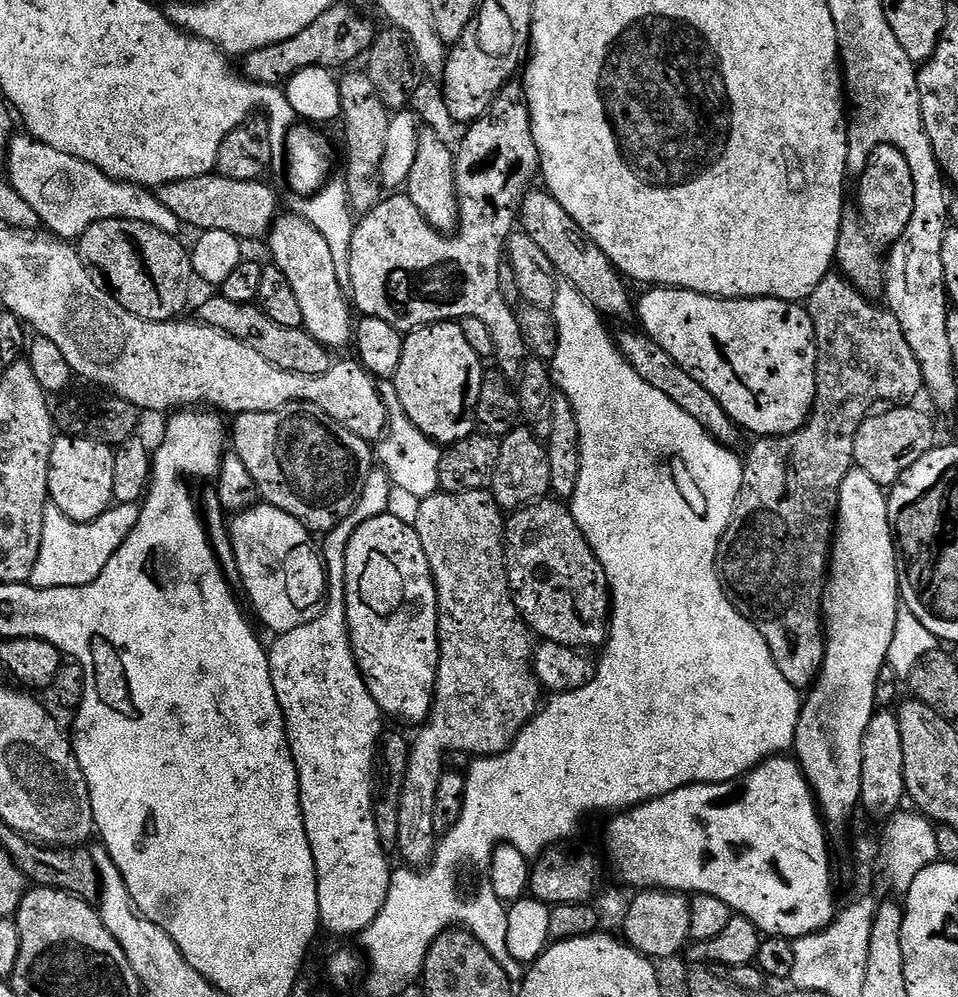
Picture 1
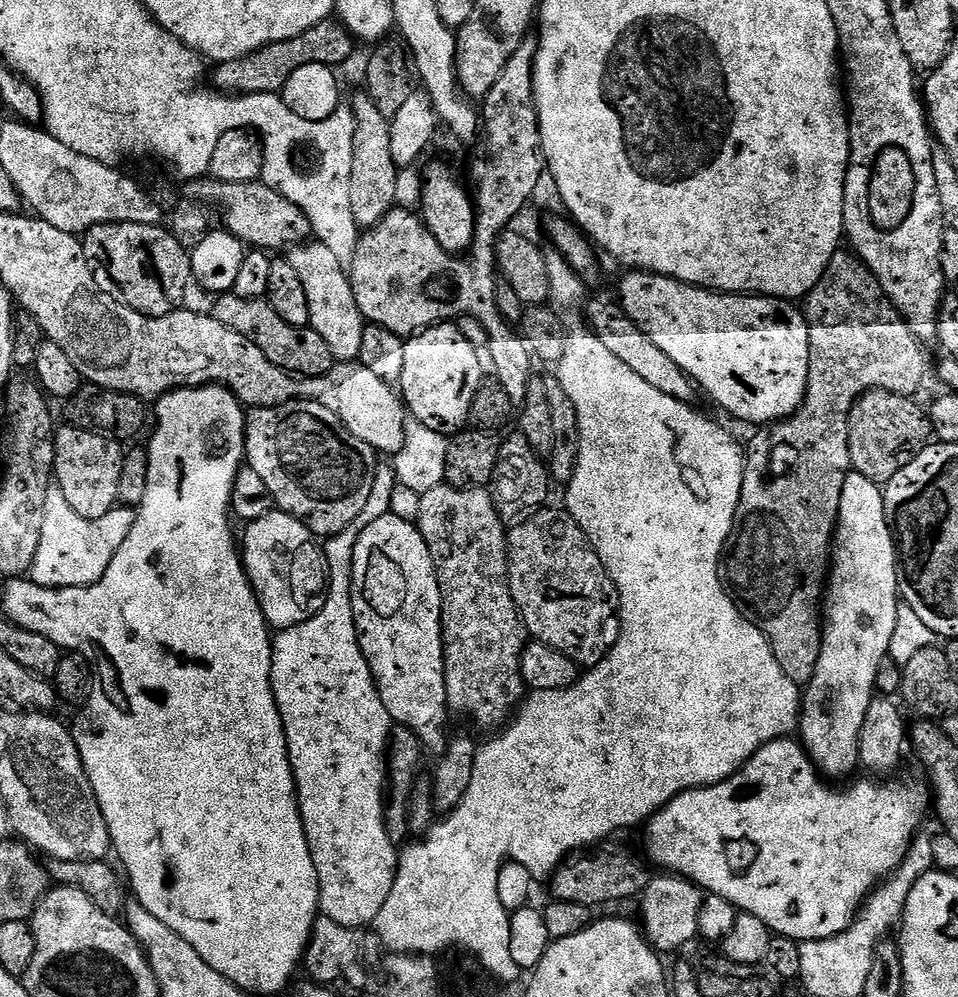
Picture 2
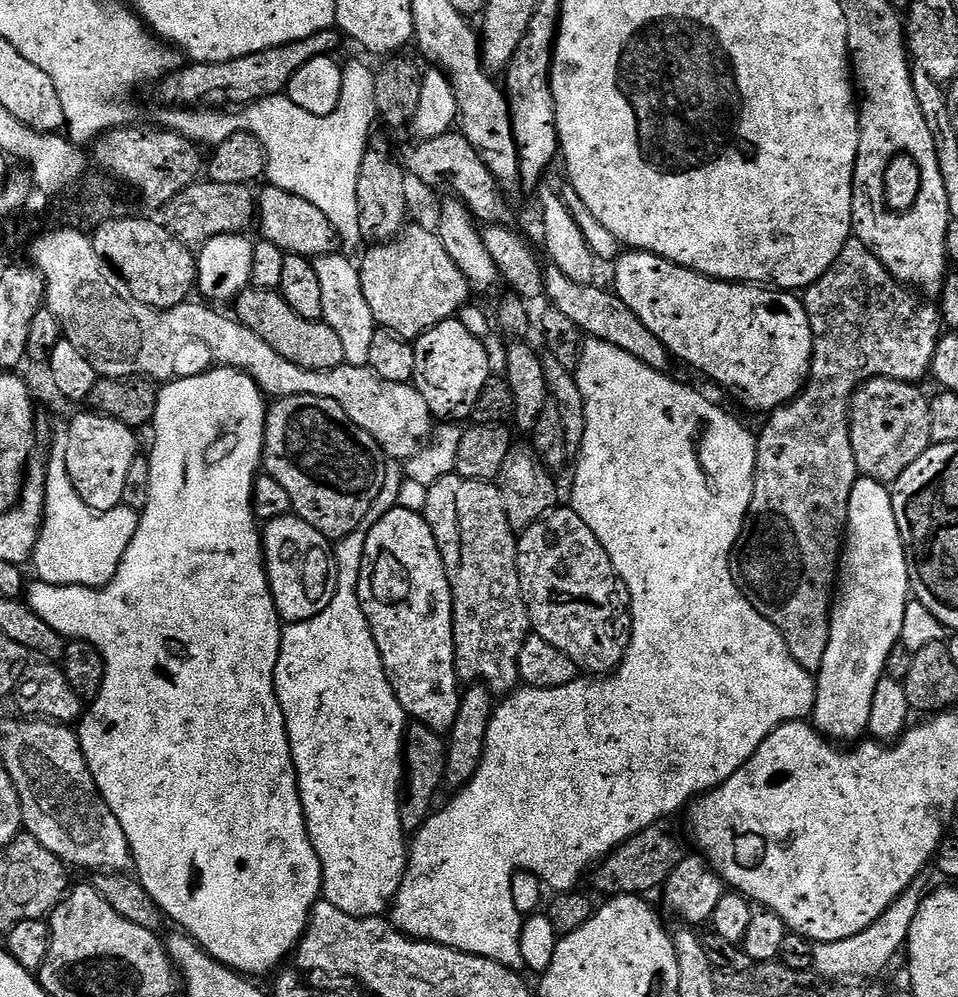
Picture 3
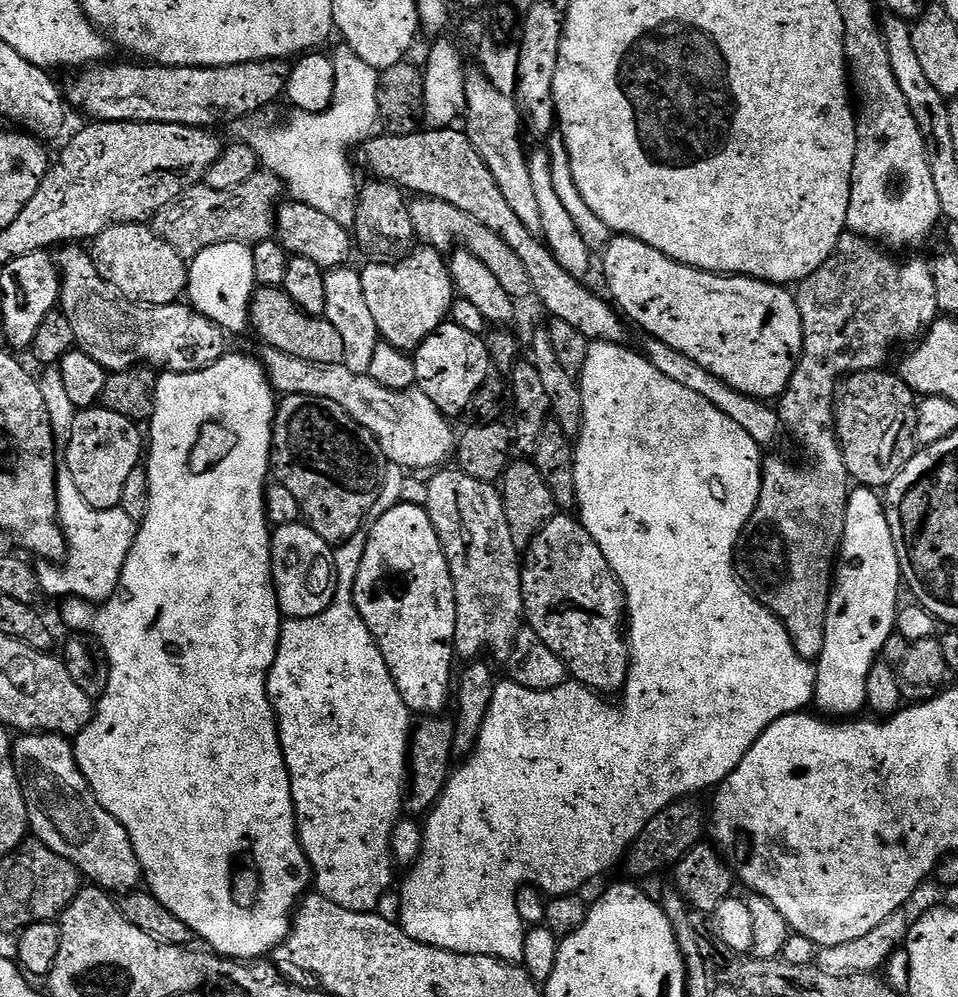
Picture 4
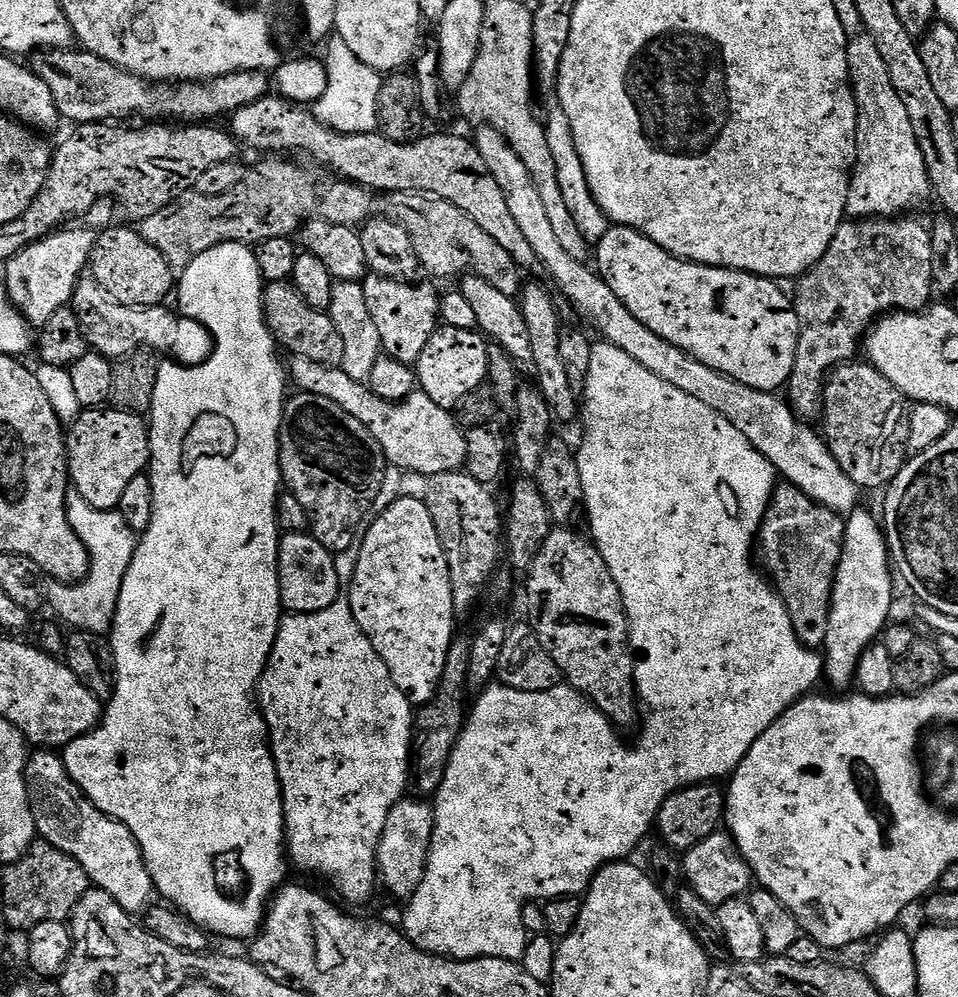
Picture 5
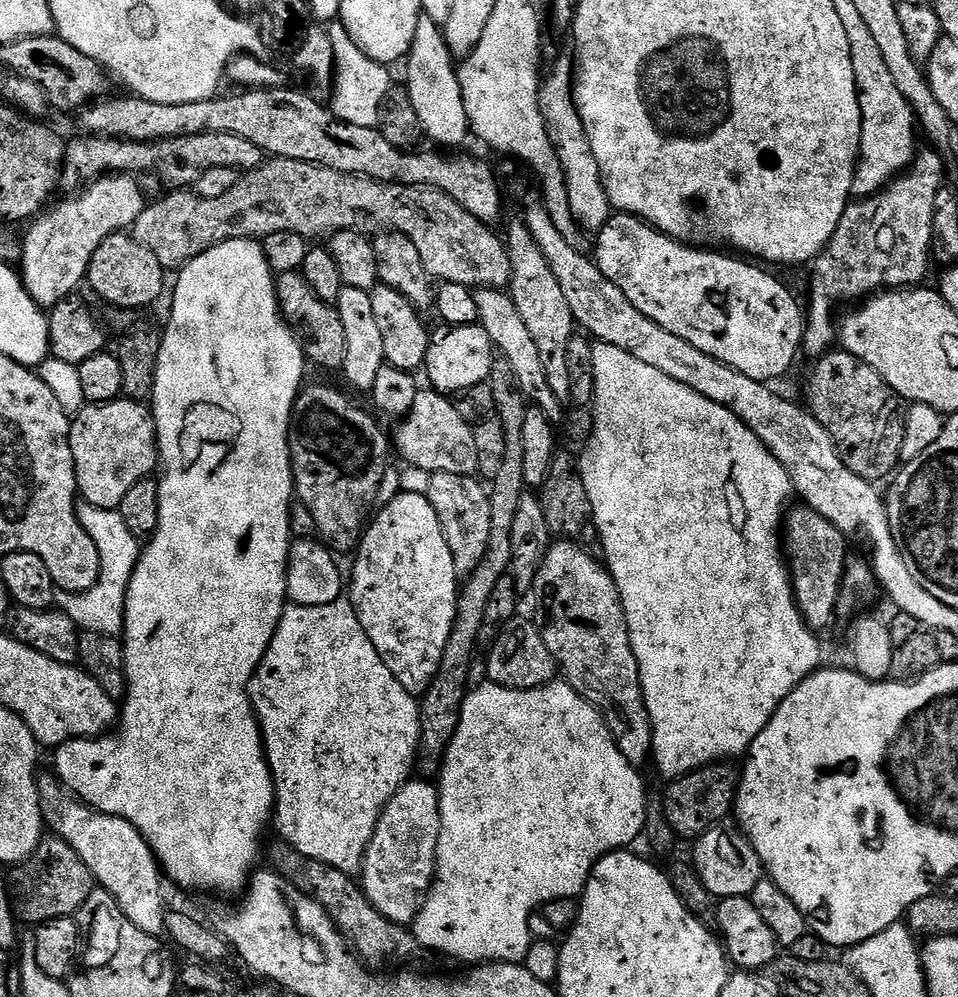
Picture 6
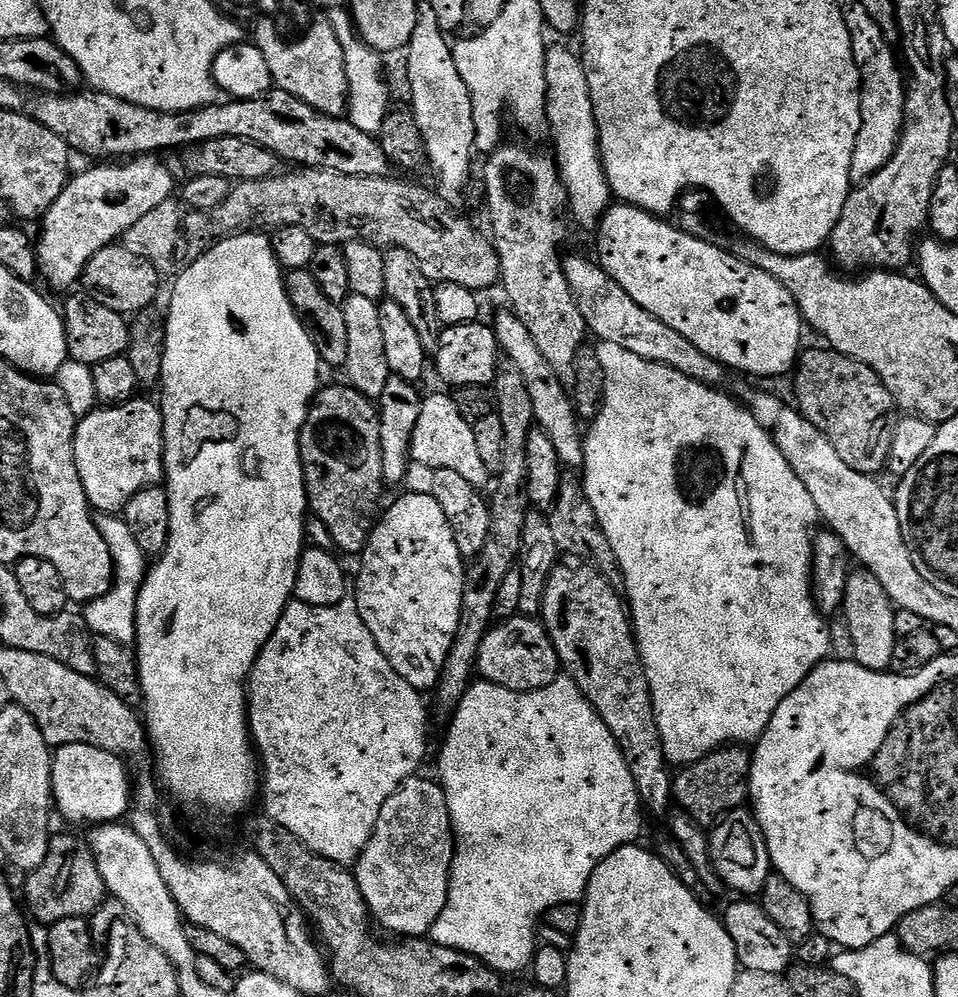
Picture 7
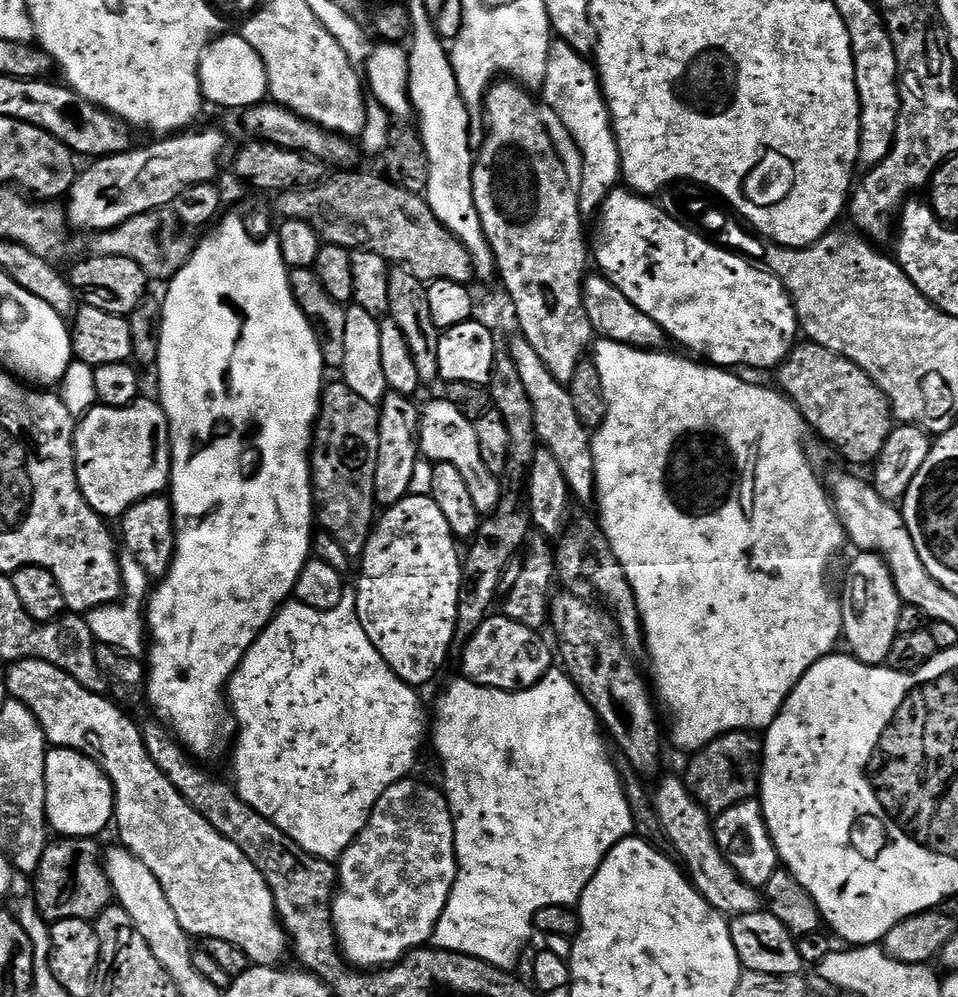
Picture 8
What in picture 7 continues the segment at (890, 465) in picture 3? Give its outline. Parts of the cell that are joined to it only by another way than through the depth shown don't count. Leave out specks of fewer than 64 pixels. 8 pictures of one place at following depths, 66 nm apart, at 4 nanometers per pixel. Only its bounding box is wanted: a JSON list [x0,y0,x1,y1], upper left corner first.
[794,347,898,477]

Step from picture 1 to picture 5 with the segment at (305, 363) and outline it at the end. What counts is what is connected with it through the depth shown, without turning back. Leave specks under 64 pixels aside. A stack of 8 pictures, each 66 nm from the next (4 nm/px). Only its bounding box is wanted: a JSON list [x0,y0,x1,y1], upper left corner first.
[264,286,345,367]

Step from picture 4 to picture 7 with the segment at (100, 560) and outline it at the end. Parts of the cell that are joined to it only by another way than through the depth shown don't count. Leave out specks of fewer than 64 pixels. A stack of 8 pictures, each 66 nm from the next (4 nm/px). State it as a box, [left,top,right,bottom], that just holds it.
[82,514,146,646]

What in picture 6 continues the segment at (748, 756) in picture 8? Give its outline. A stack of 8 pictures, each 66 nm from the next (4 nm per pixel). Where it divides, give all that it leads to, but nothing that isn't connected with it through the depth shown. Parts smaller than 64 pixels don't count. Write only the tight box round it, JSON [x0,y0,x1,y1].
[666,762,741,842]

